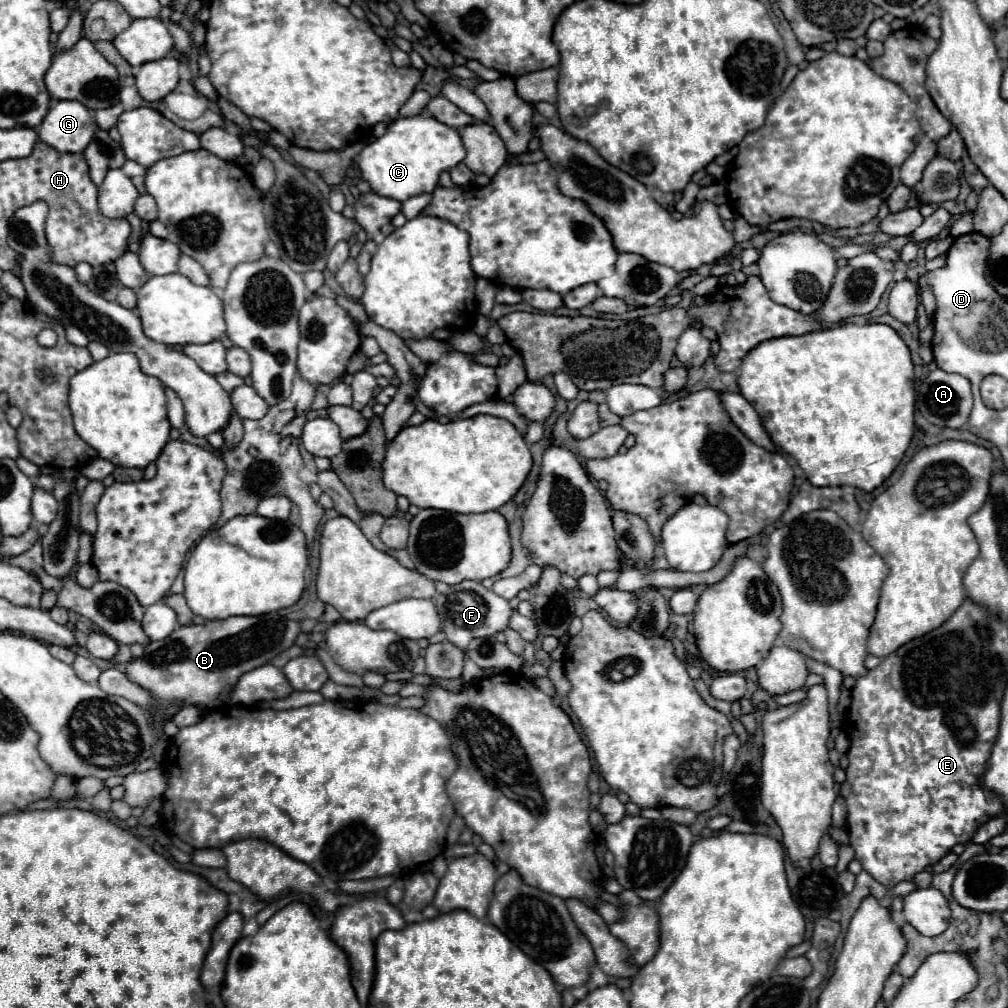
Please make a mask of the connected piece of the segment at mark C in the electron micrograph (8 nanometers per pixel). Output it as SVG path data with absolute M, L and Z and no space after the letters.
M409 116L397 118L389 124L387 134L365 146L359 154L361 176L371 184L371 190L379 196L387 196L405 202L411 196L433 192L441 172L451 170L465 158L461 136L455 128L439 122L433 116Z

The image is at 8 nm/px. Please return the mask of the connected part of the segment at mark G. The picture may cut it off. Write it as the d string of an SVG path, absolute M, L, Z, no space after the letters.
M59 100L49 108L37 134L57 152L83 152L95 130L97 124L91 120L89 108L77 100Z

